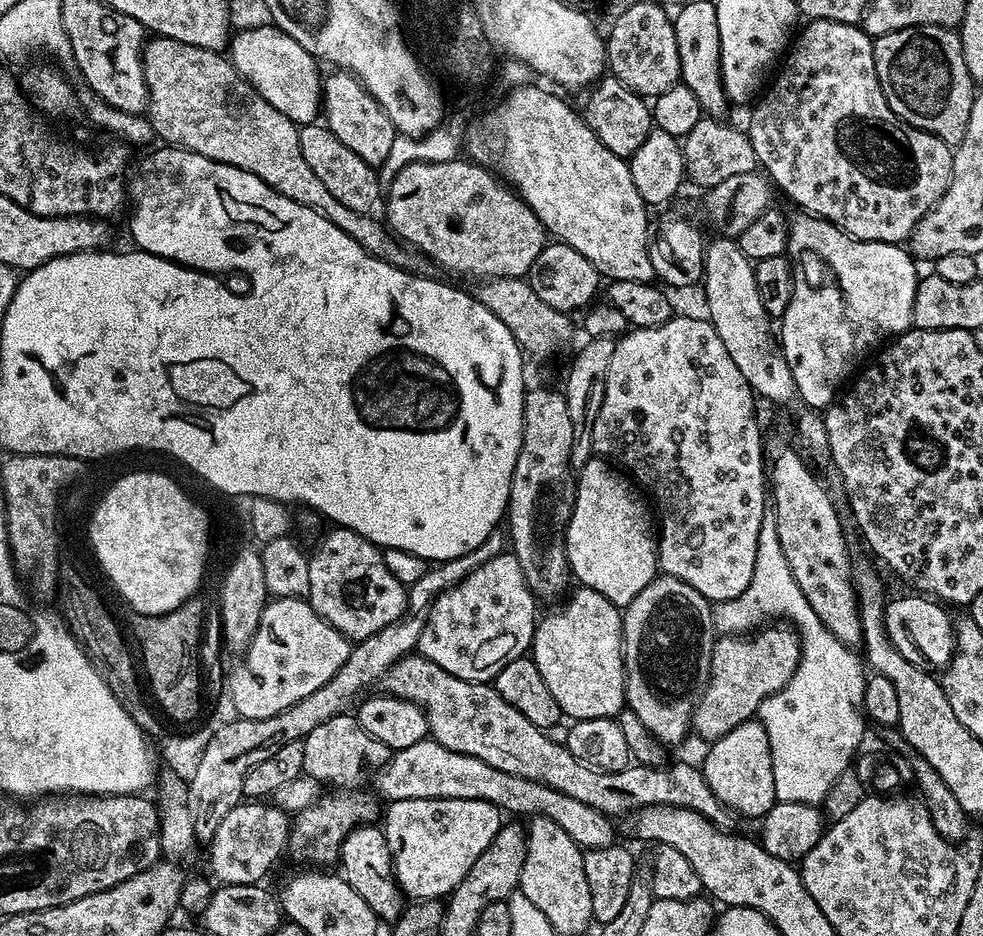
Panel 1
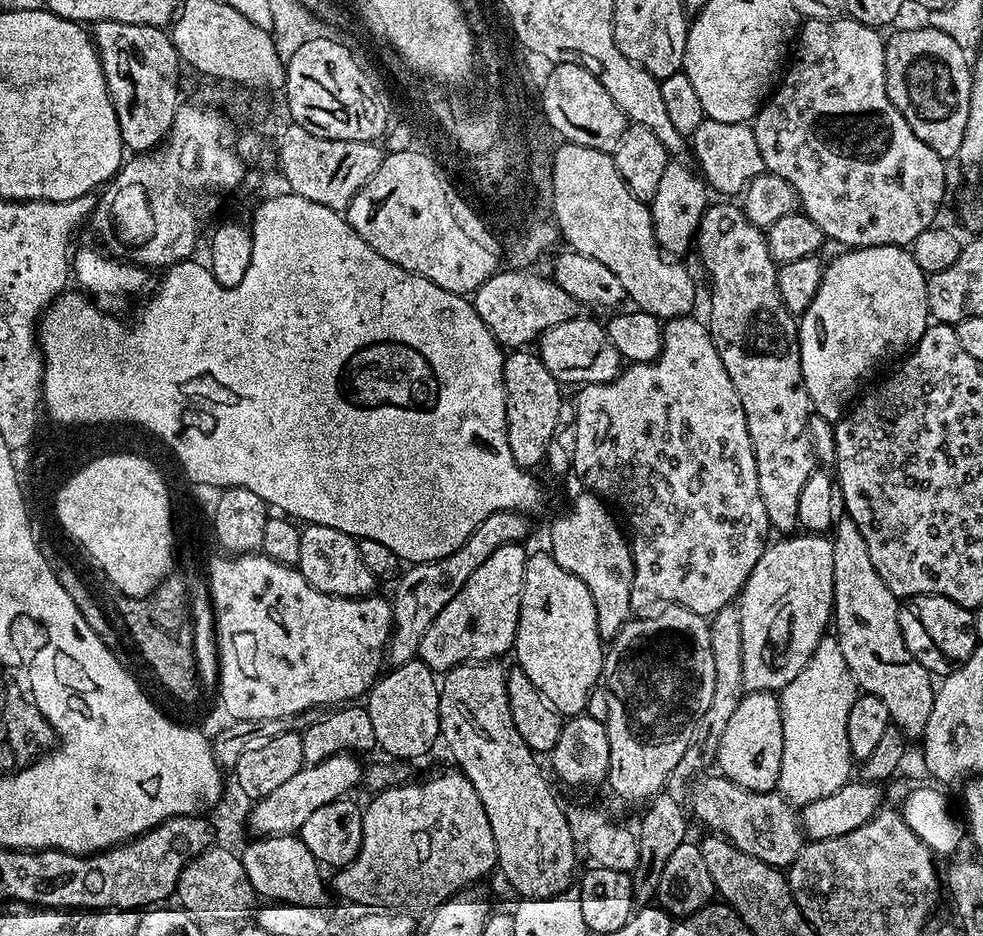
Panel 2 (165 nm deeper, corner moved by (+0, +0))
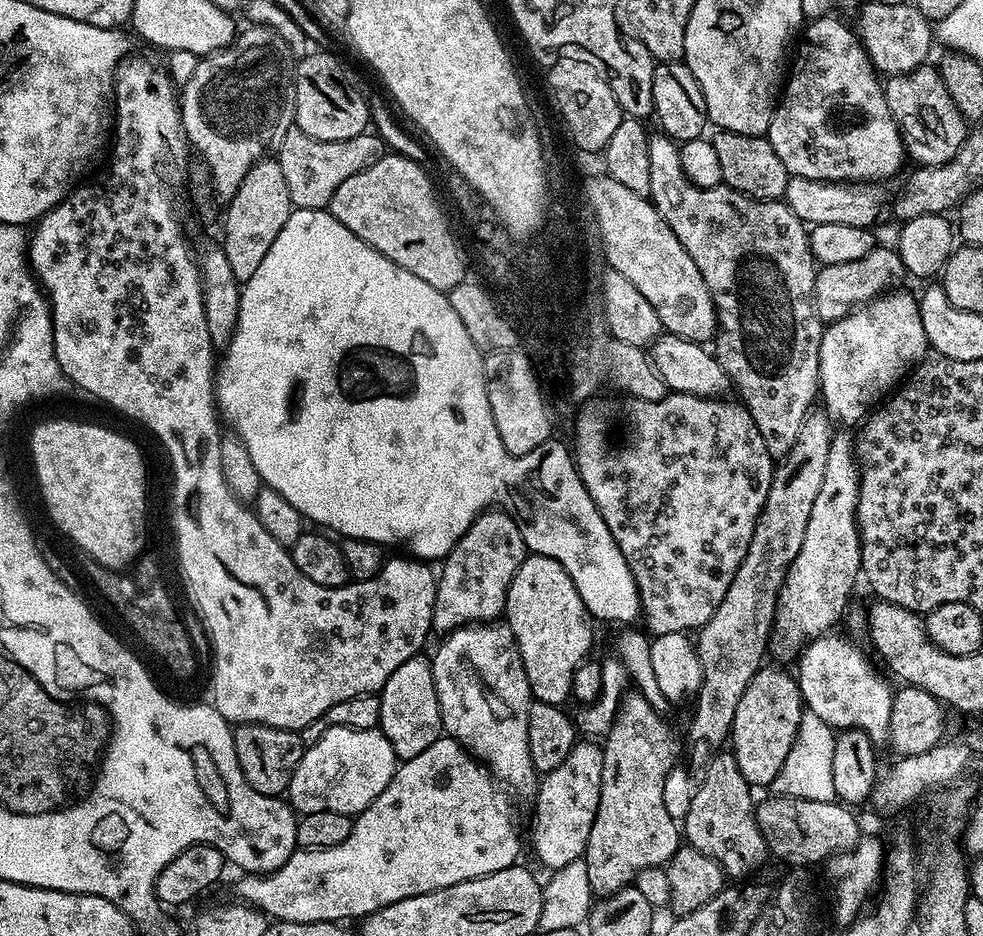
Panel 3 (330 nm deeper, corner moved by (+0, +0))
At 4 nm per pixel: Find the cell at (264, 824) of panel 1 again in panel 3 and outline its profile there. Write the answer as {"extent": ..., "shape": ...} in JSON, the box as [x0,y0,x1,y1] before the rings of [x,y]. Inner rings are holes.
{"extent":[286,727,397,818],"shape":[[[379,727],[366,730],[331,728],[318,742],[305,747],[304,757],[288,783],[286,800],[292,811],[300,816],[337,812],[355,818],[390,786],[397,767],[394,746],[390,746]]]}

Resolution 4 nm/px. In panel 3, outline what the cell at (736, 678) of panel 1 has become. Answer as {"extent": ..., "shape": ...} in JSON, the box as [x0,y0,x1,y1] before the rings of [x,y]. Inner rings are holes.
{"extent":[768,431,862,662],"shape":[[[837,431],[830,442],[830,454],[826,460],[826,475],[824,481],[822,481],[818,498],[814,501],[814,507],[810,510],[810,522],[806,526],[806,538],[802,540],[802,550],[798,550],[798,558],[794,558],[794,562],[786,574],[784,585],[780,591],[780,597],[776,603],[776,617],[772,620],[772,635],[768,638],[768,652],[770,653],[771,659],[773,656],[773,658],[776,659],[773,661],[776,662],[784,662],[780,660],[795,661],[800,653],[803,652],[805,644],[809,644],[811,640],[817,640],[819,636],[831,633],[833,629],[835,629],[832,627],[834,627],[839,620],[841,623],[841,621],[845,619],[850,607],[850,601],[848,601],[848,599],[851,598],[852,591],[856,588],[856,579],[859,581],[862,576],[862,569],[860,567],[860,528],[856,525],[856,507],[858,506],[858,498],[860,497],[860,465],[858,463],[853,437],[848,437],[844,432],[847,431]]]}

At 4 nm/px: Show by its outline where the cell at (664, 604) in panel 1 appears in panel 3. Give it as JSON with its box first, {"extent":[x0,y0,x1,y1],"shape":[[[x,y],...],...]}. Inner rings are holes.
{"extent":[582,694,682,898],"shape":[[[639,694],[625,695],[620,709],[612,719],[612,729],[603,741],[602,794],[598,802],[598,814],[594,814],[594,826],[590,826],[590,838],[586,838],[586,850],[582,857],[586,874],[590,878],[592,895],[596,898],[615,896],[635,881],[636,875],[650,867],[667,865],[668,860],[682,846],[682,832],[668,813],[664,801],[664,783],[676,764],[680,752],[680,740],[676,732],[668,728],[663,715],[650,714],[646,698]]]}

